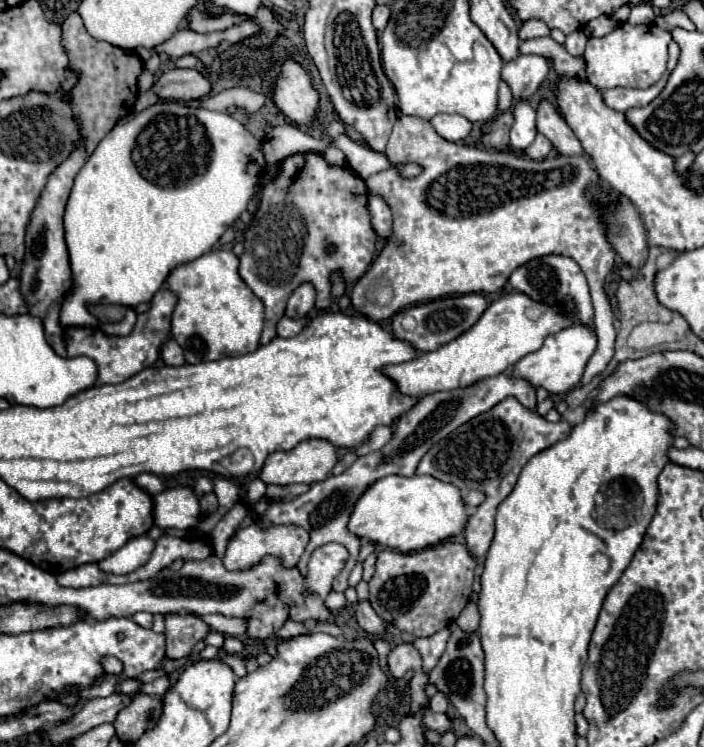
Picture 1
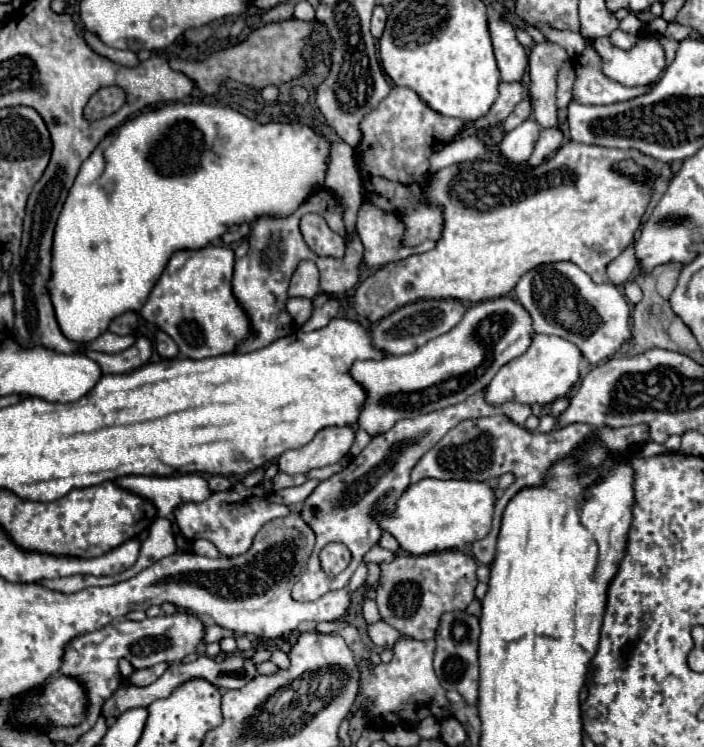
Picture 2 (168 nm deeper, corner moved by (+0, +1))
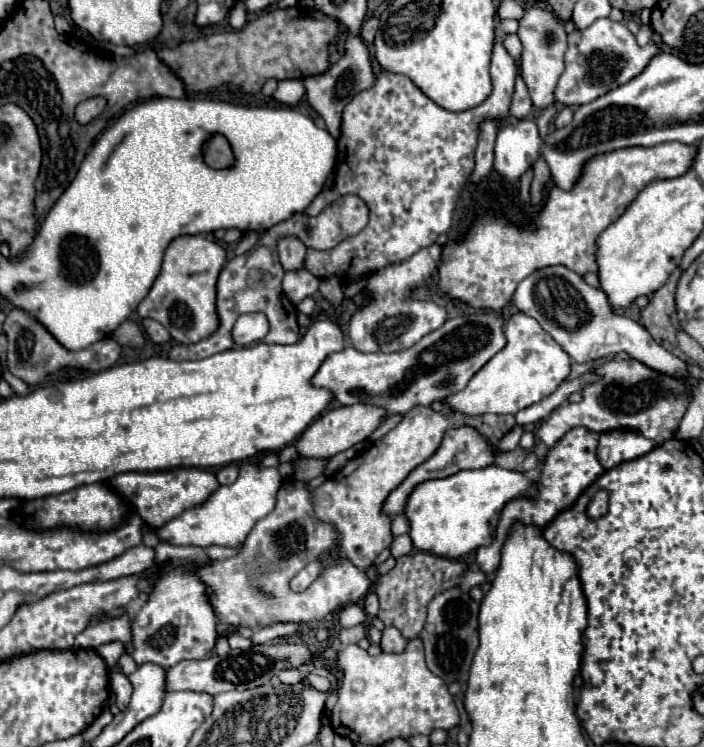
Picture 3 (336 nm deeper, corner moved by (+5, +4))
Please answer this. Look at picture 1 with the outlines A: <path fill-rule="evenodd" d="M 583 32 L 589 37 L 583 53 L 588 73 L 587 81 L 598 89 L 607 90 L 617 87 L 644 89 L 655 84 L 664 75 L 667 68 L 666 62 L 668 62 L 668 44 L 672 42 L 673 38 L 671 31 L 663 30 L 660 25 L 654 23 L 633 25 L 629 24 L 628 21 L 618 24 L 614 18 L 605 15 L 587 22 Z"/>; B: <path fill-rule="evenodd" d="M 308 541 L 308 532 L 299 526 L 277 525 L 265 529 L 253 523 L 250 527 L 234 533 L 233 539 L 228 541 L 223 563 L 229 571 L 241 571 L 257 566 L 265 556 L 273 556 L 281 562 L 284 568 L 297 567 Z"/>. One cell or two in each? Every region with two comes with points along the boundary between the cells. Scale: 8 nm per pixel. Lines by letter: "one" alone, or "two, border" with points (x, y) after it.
A: two, border (619, 25), (600, 37), (589, 37)
B: one

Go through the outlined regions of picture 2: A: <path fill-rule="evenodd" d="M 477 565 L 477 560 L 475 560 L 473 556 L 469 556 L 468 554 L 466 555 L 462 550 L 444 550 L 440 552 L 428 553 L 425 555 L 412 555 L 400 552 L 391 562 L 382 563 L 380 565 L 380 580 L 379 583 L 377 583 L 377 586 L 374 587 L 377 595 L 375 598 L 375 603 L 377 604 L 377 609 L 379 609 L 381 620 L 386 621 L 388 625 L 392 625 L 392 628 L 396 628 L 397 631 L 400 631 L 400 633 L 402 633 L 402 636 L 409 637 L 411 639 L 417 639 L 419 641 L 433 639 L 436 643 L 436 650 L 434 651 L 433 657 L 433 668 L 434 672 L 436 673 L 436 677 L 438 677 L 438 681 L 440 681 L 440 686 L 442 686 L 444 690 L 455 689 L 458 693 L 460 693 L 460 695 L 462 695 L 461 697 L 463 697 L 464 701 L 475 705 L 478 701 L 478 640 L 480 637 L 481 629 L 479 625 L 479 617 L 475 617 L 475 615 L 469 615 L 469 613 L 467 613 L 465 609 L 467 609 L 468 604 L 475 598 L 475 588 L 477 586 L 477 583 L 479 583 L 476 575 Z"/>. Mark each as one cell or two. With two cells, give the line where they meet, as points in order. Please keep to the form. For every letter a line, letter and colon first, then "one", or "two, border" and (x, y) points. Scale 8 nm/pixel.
A: two, border (464, 610), (446, 611), (439, 618), (435, 628), (434, 639)

